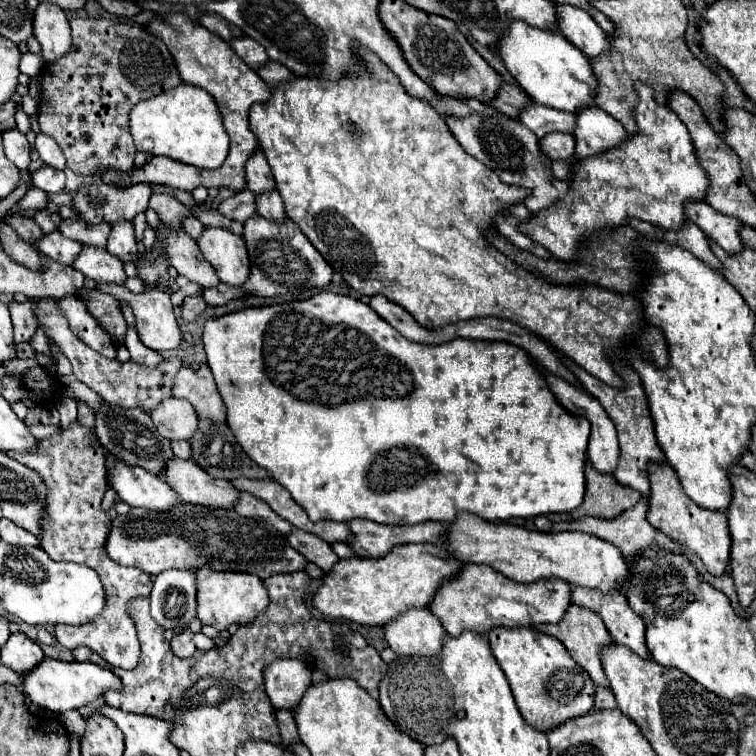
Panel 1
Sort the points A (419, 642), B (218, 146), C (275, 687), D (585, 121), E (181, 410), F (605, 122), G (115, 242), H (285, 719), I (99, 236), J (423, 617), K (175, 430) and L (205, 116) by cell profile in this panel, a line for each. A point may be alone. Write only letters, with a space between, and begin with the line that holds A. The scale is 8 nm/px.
A J
B L
C
D F
E K
G
H
I

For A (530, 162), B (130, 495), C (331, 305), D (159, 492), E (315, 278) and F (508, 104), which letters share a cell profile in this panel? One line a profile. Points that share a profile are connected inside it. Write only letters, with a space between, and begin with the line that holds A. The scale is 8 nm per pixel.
A
B D
C
E
F

